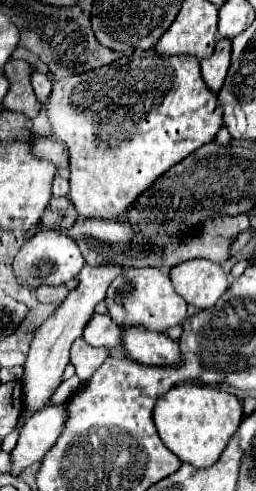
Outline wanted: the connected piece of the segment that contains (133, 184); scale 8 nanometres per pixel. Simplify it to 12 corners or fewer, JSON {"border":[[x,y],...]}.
{"border":[[195,56],[55,82],[69,198],[125,214],[223,126]]}

